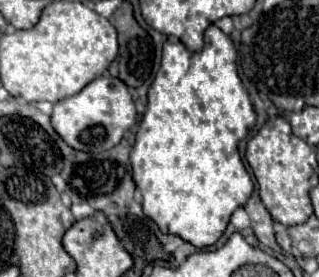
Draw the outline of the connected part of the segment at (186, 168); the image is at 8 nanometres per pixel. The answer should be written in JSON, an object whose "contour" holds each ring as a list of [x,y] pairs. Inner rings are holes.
{"contour":[[[209,25],[207,28],[206,33],[204,33],[204,49],[198,51],[198,53],[190,53],[180,41],[176,41],[176,43],[170,43],[168,41],[164,45],[162,67],[160,67],[160,71],[158,71],[158,75],[156,75],[150,91],[148,91],[148,107],[146,107],[146,113],[144,113],[140,125],[138,125],[138,131],[136,131],[136,143],[132,145],[132,151],[130,151],[130,163],[134,163],[134,175],[132,175],[132,179],[134,179],[136,187],[140,189],[142,197],[144,197],[144,201],[142,201],[144,213],[158,225],[158,229],[162,233],[166,233],[166,235],[178,235],[178,237],[182,237],[184,241],[192,243],[198,249],[212,247],[222,237],[222,233],[228,227],[230,215],[238,207],[244,207],[244,203],[248,201],[248,197],[250,197],[250,193],[254,189],[252,179],[250,179],[250,175],[246,173],[246,169],[242,165],[242,159],[240,159],[240,153],[238,153],[238,143],[248,135],[250,127],[256,121],[256,113],[254,113],[254,107],[252,107],[252,103],[248,99],[248,93],[246,93],[240,77],[238,77],[236,57],[238,57],[238,53],[234,49],[232,39],[228,35],[224,35],[216,25]]]}

